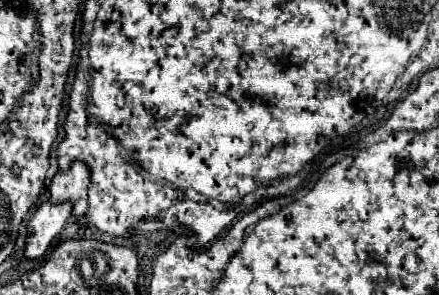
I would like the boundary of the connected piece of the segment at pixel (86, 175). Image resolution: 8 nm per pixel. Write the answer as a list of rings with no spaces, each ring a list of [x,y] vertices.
[[[83,162],[71,164],[67,172],[57,172],[49,184],[51,202],[73,202],[73,214],[83,216],[87,212],[87,192],[91,184],[91,168]]]

